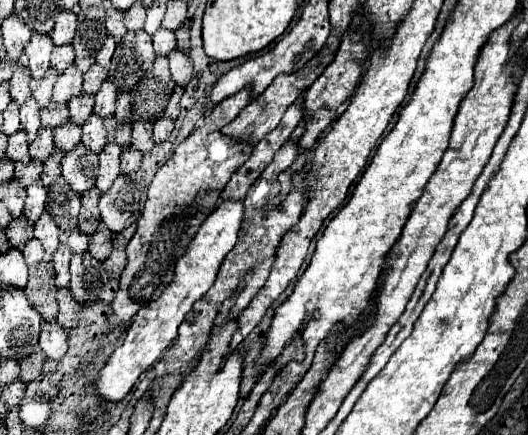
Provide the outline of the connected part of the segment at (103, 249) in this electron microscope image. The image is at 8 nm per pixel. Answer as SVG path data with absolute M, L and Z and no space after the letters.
M100 223L94 235L90 235L90 253L98 261L106 261L110 255L110 249L112 249L112 231L104 223Z

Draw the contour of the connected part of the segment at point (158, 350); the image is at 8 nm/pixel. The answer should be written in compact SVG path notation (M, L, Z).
M222 201L218 205L218 209L214 213L210 213L210 217L202 223L200 231L188 245L186 253L178 259L172 283L162 291L162 295L156 301L150 301L150 305L146 305L138 311L138 317L134 319L134 327L130 327L126 331L126 339L122 341L122 345L118 345L114 349L114 353L110 355L110 359L106 361L102 371L98 373L96 389L98 389L98 397L102 401L108 401L108 403L122 401L134 387L136 379L160 359L164 349L170 347L170 343L178 335L178 327L184 321L186 313L192 309L194 301L198 301L214 285L216 273L218 273L224 257L236 245L242 215L244 215L244 211L242 211L240 201Z

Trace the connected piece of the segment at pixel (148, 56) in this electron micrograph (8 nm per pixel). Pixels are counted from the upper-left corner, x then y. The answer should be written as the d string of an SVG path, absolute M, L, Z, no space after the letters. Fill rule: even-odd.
M128 31L110 61L110 77L118 85L118 93L130 91L142 79L142 73L152 67L156 61L156 53L152 47L152 37L144 31Z

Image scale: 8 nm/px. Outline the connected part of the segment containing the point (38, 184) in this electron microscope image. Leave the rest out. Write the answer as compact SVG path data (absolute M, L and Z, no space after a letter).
M38 179L28 187L28 197L26 197L26 207L24 207L24 217L28 219L30 225L38 221L42 211L46 209L46 199L48 199L48 189L46 185Z

